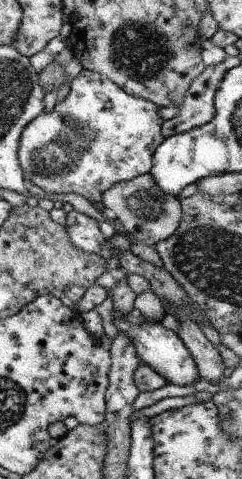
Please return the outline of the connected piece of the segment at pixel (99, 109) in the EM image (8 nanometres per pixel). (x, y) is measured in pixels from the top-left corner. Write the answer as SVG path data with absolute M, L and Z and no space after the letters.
M82 69L70 83L70 92L57 102L51 112L42 112L31 120L21 132L18 160L25 180L36 184L48 194L74 192L87 198L97 210L105 210L102 195L113 184L151 172L155 150L165 136L161 124L165 121L158 113L157 104L142 97L135 97L121 89L113 80L100 73Z

